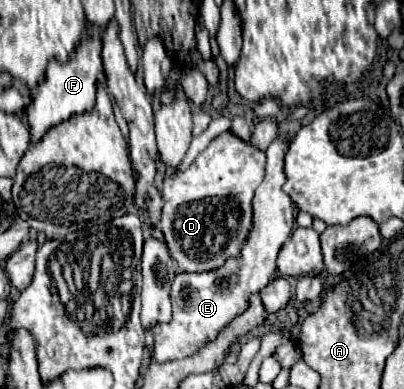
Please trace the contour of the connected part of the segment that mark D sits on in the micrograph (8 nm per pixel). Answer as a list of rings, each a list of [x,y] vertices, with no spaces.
[[[227,131],[227,133],[221,133],[217,139],[213,139],[209,143],[209,147],[205,151],[201,151],[185,171],[177,173],[175,177],[171,177],[171,173],[173,173],[173,169],[167,169],[165,181],[163,181],[165,193],[161,191],[161,195],[163,195],[165,203],[163,203],[163,211],[161,211],[159,229],[165,235],[167,249],[169,249],[171,257],[175,259],[177,267],[181,271],[189,271],[189,273],[211,271],[211,269],[221,267],[225,263],[225,259],[237,257],[241,251],[241,245],[245,243],[249,229],[251,229],[251,215],[253,215],[251,199],[265,175],[265,153],[251,147],[249,143],[241,141],[231,131]]]

